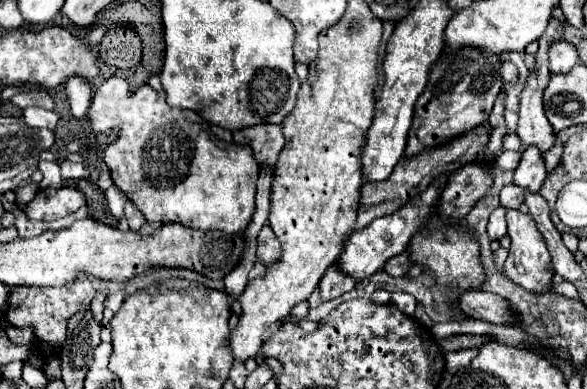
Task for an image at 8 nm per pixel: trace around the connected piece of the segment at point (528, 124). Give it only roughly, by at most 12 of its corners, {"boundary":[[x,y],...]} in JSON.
{"boundary":[[554,18],[538,38],[536,72],[520,96],[520,152],[556,142],[544,114],[542,94],[550,80],[548,48],[564,24]]}

